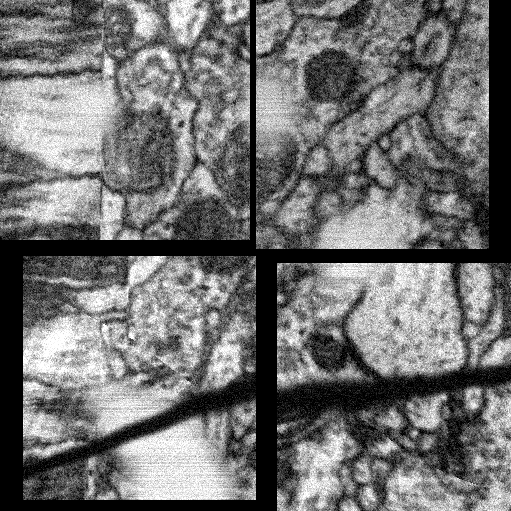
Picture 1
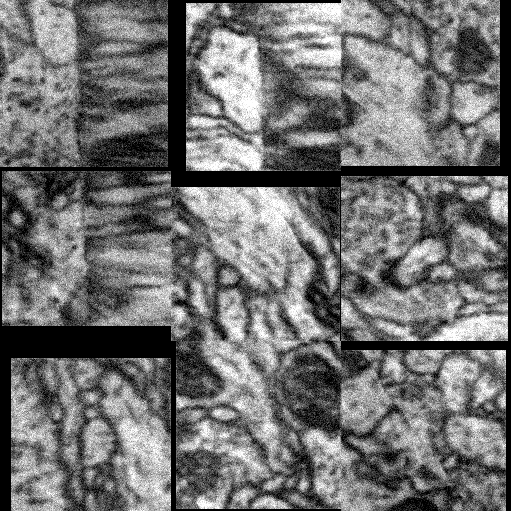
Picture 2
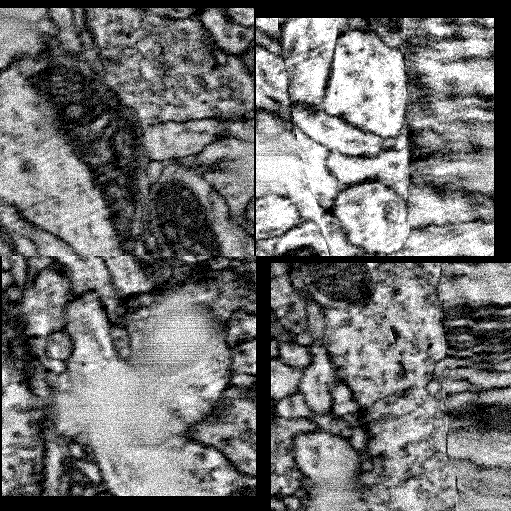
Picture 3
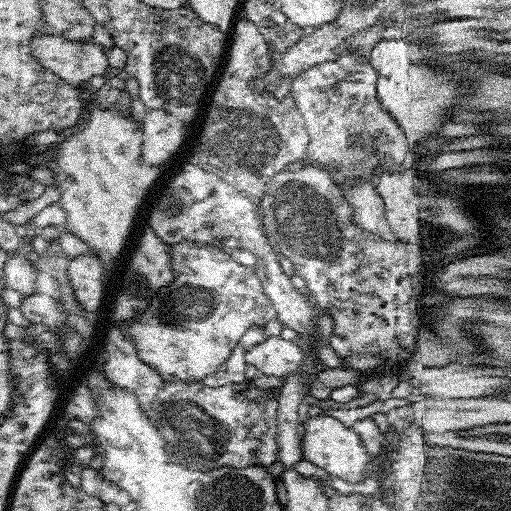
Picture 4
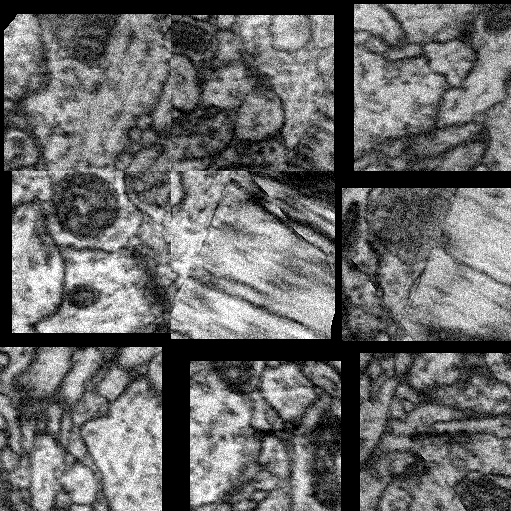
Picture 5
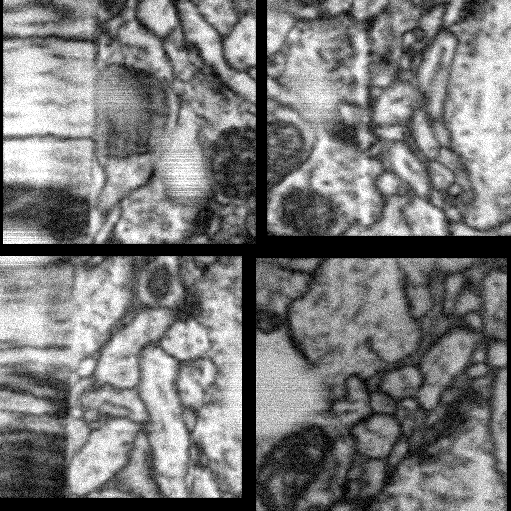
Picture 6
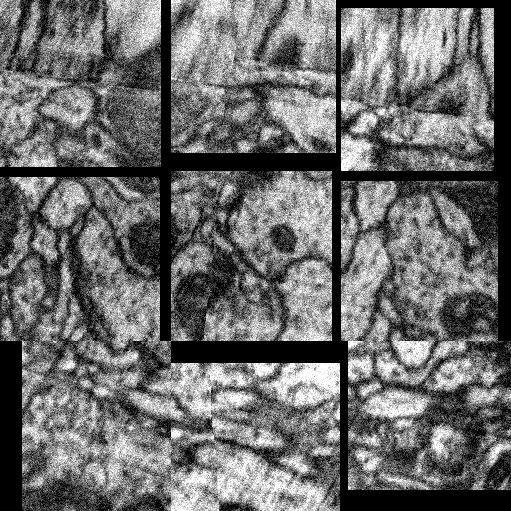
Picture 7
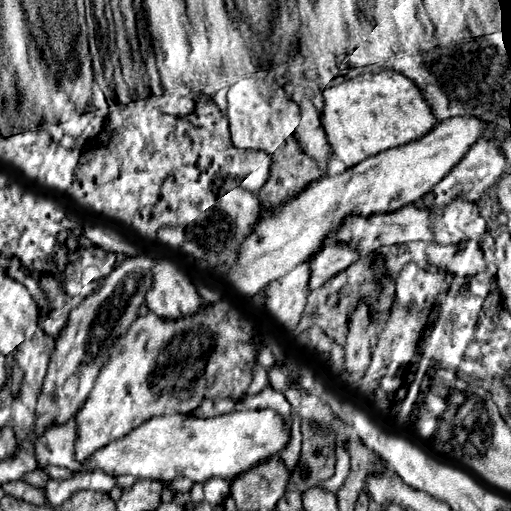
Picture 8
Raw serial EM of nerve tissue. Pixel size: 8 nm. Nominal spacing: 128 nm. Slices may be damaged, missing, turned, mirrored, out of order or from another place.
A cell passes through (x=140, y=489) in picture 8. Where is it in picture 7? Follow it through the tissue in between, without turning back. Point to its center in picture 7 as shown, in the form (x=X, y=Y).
(x=414, y=352)

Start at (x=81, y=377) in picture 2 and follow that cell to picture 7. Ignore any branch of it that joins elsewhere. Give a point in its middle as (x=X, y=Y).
(x=360, y=368)

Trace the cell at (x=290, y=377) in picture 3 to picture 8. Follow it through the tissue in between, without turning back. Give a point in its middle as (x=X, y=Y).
(x=171, y=294)

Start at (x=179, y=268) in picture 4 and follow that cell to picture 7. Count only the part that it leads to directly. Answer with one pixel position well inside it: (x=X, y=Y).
(x=282, y=215)

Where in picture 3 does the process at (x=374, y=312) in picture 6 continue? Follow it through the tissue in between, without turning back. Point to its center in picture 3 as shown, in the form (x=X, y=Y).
(x=47, y=137)

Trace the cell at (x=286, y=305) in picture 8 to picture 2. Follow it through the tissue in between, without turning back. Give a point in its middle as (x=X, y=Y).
(x=209, y=157)

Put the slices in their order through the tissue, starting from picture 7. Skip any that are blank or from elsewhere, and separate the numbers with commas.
7, 5, 6, 1, 4, 2, 3, 8

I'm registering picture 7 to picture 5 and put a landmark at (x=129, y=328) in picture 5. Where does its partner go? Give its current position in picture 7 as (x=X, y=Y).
(x=308, y=198)

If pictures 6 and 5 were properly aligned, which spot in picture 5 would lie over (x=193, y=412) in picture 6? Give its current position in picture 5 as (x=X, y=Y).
(x=411, y=116)

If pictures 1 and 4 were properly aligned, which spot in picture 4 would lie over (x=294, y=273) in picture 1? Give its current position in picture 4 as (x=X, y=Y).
(x=235, y=229)

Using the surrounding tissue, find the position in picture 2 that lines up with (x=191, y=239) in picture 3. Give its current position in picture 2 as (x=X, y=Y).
(x=184, y=370)

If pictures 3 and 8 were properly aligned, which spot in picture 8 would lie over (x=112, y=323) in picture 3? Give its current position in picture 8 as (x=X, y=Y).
(x=224, y=410)

